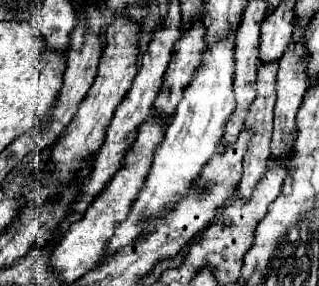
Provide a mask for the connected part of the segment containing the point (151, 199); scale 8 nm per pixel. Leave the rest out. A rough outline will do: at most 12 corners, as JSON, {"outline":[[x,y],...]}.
{"outline":[[235,33],[203,51],[107,253],[173,207],[235,111]]}

